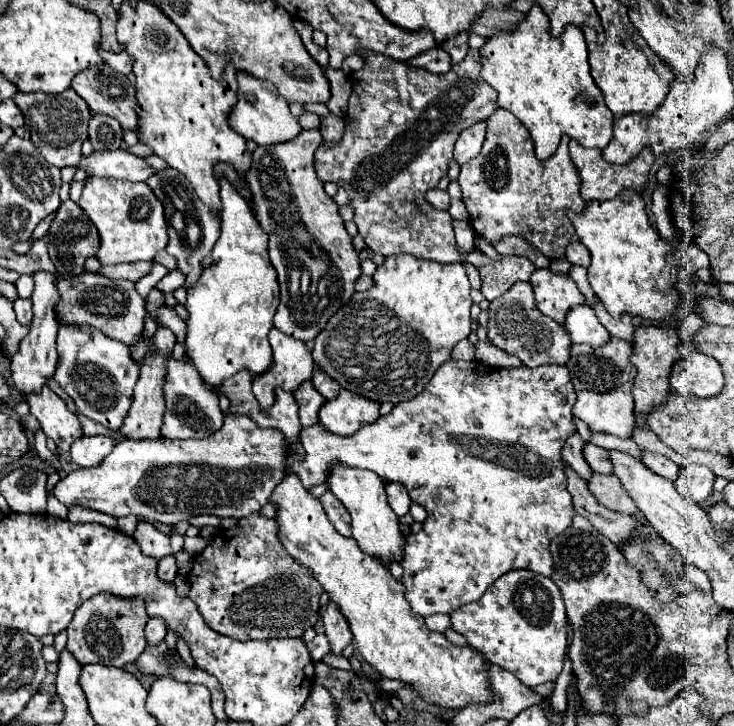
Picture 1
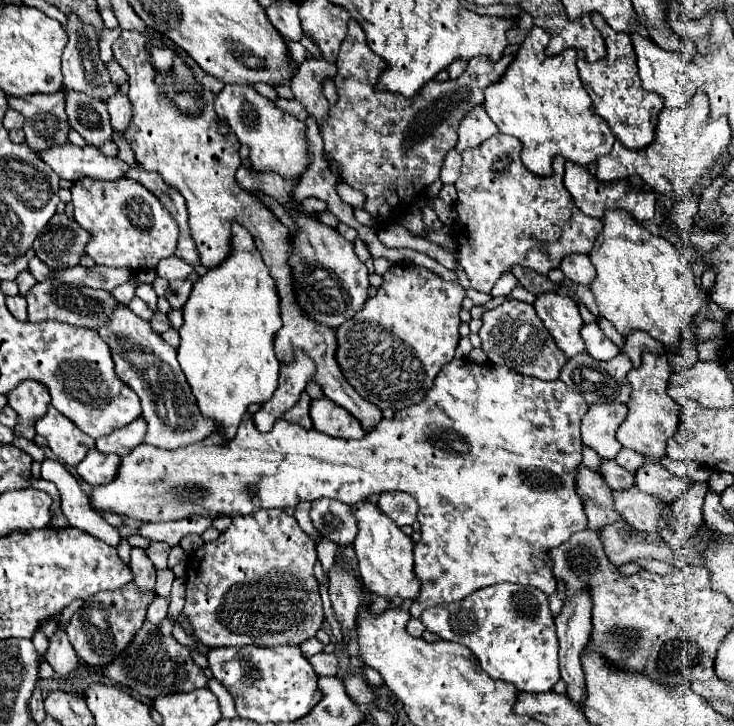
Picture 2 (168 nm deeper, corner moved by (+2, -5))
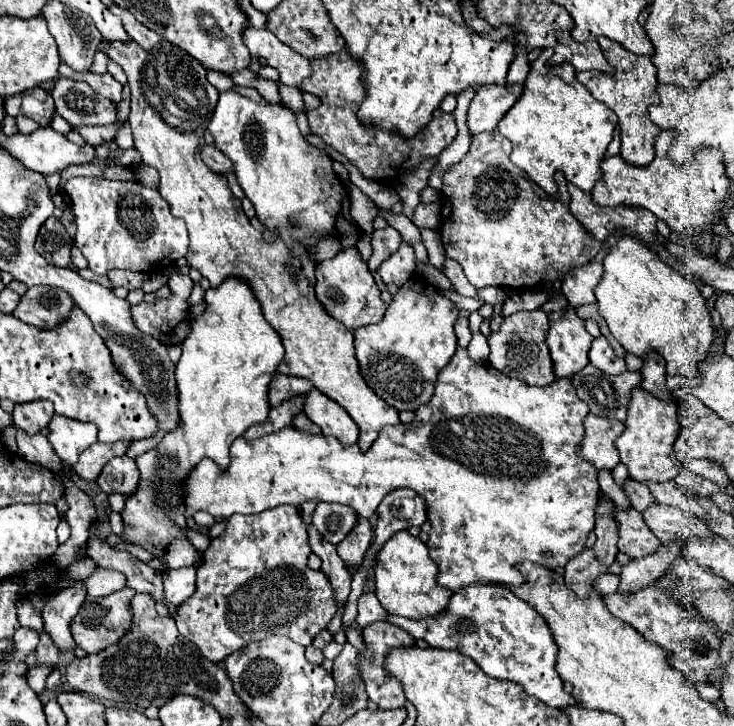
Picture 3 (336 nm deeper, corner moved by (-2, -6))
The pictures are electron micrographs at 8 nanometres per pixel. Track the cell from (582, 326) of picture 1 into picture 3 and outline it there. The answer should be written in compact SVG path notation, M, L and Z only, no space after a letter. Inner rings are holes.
M600 336L600 338L596 338L592 342L588 358L590 358L590 364L594 368L598 368L598 370L602 370L606 374L620 374L622 370L626 370L624 360L614 354L614 350L610 348L610 344L606 342L604 336Z

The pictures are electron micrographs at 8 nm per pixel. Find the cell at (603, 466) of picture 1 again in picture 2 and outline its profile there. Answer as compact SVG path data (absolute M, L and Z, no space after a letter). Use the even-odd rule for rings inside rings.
M614 459L600 461L600 475L610 485L610 489L628 489L634 485L634 475L620 467Z

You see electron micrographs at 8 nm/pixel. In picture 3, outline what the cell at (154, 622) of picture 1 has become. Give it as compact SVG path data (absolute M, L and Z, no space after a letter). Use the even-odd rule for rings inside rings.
M178 568L164 572L164 596L172 604L182 604L196 590L196 568Z

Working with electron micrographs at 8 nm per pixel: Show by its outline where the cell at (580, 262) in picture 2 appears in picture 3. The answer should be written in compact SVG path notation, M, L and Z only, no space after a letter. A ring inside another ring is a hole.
M588 262L582 268L570 270L562 282L562 294L568 300L568 308L578 308L582 304L594 304L594 288L600 282L604 268L600 262Z

